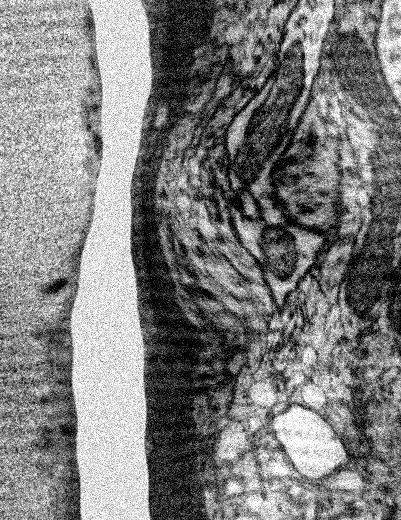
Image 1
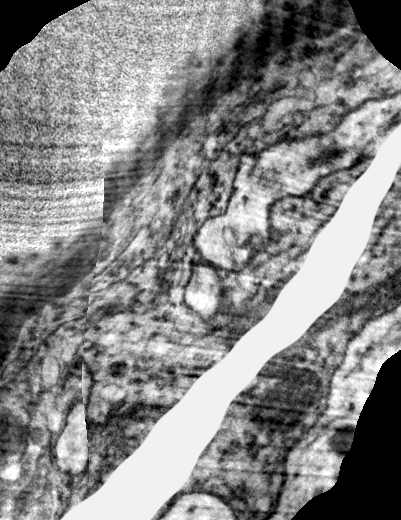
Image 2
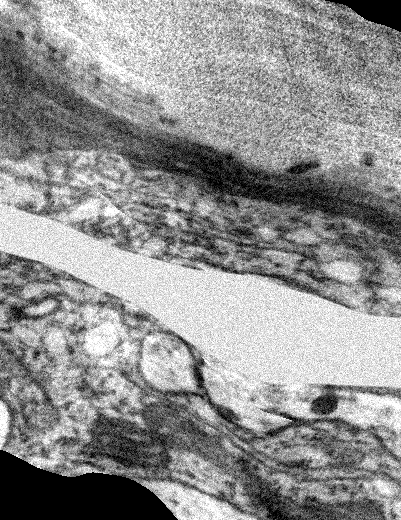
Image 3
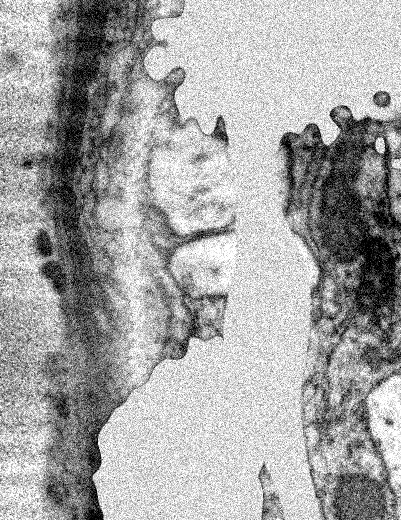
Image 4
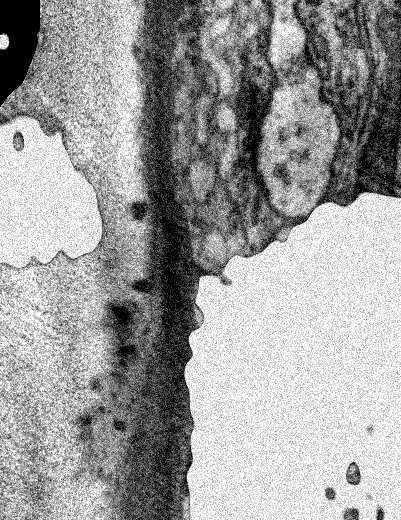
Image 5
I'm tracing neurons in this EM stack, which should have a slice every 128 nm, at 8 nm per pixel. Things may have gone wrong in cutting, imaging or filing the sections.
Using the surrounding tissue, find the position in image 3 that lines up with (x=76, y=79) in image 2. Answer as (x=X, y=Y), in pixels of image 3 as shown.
(x=333, y=70)

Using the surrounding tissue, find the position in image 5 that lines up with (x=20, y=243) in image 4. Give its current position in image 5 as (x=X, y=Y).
(x=105, y=205)

